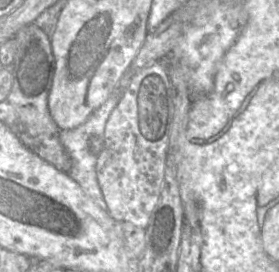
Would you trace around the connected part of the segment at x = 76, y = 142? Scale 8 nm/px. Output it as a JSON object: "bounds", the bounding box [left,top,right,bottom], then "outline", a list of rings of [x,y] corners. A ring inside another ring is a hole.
{"bounds":[59,88,124,210],"outline":[[[124,88],[121,90],[121,93],[112,94],[82,125],[70,130],[61,130],[59,133],[59,139],[72,162],[71,168],[67,172],[68,175],[78,183],[88,197],[90,197],[99,207],[106,210],[106,203],[97,178],[97,156],[92,151],[92,138],[104,136],[106,123],[112,111],[117,106],[123,90]]]}

